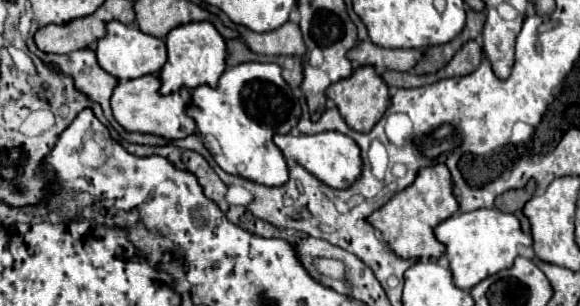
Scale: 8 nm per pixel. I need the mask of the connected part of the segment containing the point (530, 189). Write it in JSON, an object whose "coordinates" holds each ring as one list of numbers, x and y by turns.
{"coordinates":[[529,181,523,189,517,189,517,191,505,191,503,195,499,195,495,199,495,207,503,213,511,213,515,215,519,221,521,221,521,229,525,233,531,233,531,227,529,227,529,219,523,215,523,205,535,195,535,187,537,183,535,181]]}

